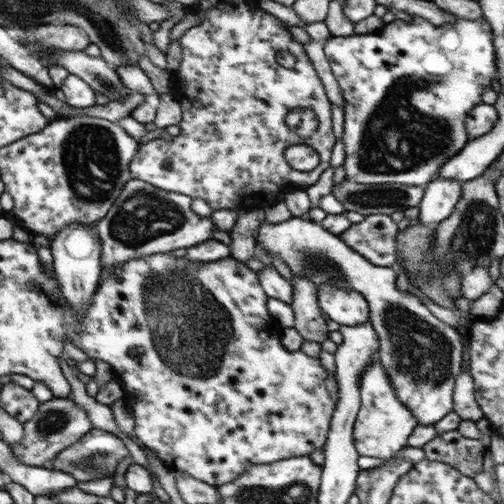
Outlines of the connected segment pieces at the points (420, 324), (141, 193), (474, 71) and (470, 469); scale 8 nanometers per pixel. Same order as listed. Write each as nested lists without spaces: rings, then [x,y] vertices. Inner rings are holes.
[[[294,216],[288,220],[279,221],[278,224],[270,224],[265,220],[259,224],[256,245],[262,245],[267,252],[264,260],[271,262],[272,255],[278,254],[290,267],[292,274],[307,276],[315,282],[316,288],[322,285],[332,285],[343,289],[352,289],[361,292],[369,304],[369,318],[372,328],[378,336],[380,349],[377,352],[382,368],[386,369],[386,375],[390,377],[398,401],[410,409],[410,413],[416,417],[420,426],[435,425],[440,419],[453,412],[453,393],[456,378],[463,365],[463,344],[458,329],[448,326],[439,318],[436,318],[420,298],[414,293],[399,290],[396,287],[397,272],[391,265],[375,264],[366,260],[352,247],[346,246],[338,234],[330,232],[322,225],[310,219]]]
[[[130,179],[108,214],[94,228],[102,240],[102,269],[114,270],[129,260],[185,249],[212,238],[217,226],[211,217],[200,217],[190,208],[193,198],[184,194],[157,190],[142,180]]]
[[[454,15],[454,19],[458,20],[454,24],[454,44],[452,44],[452,26],[450,23],[436,27],[424,20],[420,16],[412,16],[412,21],[404,22],[402,19],[396,19],[390,23],[384,23],[383,27],[374,33],[356,34],[350,36],[332,36],[325,42],[325,55],[328,57],[332,72],[342,89],[345,98],[344,109],[344,133],[343,147],[345,148],[345,159],[343,167],[346,170],[345,179],[357,182],[358,184],[407,184],[426,187],[429,182],[438,178],[438,169],[450,159],[451,156],[457,155],[458,152],[465,147],[470,141],[468,131],[466,131],[465,120],[470,116],[474,106],[481,103],[482,91],[486,87],[491,87],[494,80],[497,80],[497,57],[493,45],[493,34],[490,23],[483,18],[475,18],[474,20],[466,20]]]
[[[456,429],[430,440],[423,450],[426,459],[452,466],[491,494],[496,464],[489,447],[484,446],[481,440],[466,438]]]

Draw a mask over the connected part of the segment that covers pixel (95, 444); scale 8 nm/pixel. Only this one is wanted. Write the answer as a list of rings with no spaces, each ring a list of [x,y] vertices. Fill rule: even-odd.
[[[92,429],[80,440],[67,446],[62,452],[58,452],[52,460],[46,460],[44,467],[48,470],[60,470],[70,474],[77,483],[90,482],[106,476],[114,477],[116,469],[122,458],[130,455],[126,445],[117,435],[101,429]]]

